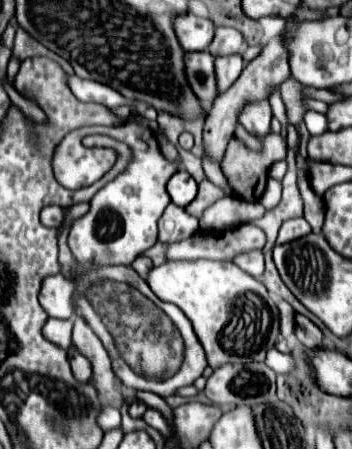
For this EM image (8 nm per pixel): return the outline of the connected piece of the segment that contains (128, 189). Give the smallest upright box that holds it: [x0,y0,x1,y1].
[69,122,181,266]

